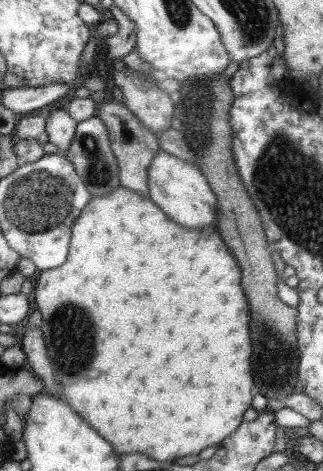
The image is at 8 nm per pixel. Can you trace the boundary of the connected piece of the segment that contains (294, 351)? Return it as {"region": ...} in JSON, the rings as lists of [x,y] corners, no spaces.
{"region":[[[229,76],[199,77],[180,83],[179,99],[174,104],[174,117],[181,120],[180,131],[194,151],[194,164],[202,171],[216,193],[218,201],[217,230],[241,269],[242,289],[250,306],[250,338],[252,338],[252,376],[254,389],[268,400],[286,400],[294,394],[299,382],[300,349],[297,340],[297,309],[280,301],[276,273],[265,229],[246,190],[232,150],[234,136],[230,128],[230,107],[234,94]]]}

